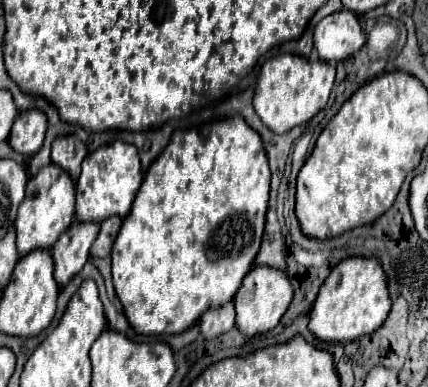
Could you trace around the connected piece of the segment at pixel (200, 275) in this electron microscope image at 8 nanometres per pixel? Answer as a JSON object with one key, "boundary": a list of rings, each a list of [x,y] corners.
{"boundary":[[[242,115],[190,131],[174,131],[168,147],[150,165],[138,189],[134,209],[130,217],[124,219],[112,247],[116,295],[136,333],[182,333],[192,327],[206,309],[222,307],[232,301],[260,249],[268,191],[270,169],[262,139]]]}

